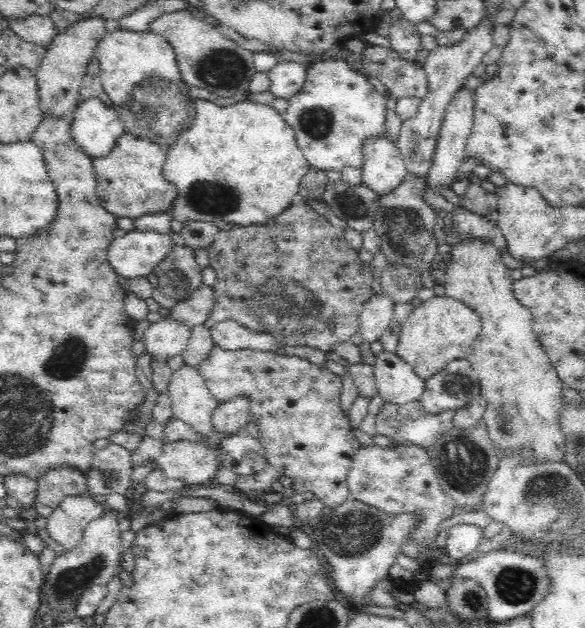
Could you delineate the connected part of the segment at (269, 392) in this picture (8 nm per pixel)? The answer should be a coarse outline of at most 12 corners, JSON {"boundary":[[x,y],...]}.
{"boundary":[[234,320],[197,367],[223,403],[249,398],[267,467],[333,510],[357,450],[342,378]]}

